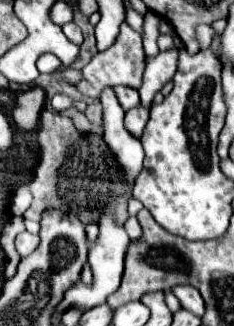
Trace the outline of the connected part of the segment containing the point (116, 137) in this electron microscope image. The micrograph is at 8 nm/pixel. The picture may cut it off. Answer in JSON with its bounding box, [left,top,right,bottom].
[101,88,143,184]

